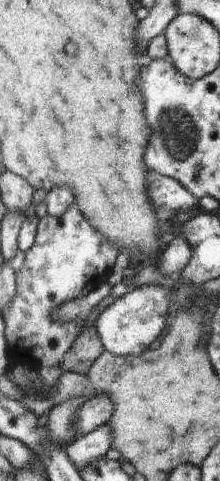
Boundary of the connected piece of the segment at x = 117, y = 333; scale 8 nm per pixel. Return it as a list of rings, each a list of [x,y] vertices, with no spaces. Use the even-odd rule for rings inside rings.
[[[158,284],[141,285],[123,297],[116,298],[114,303],[104,309],[100,317],[95,320],[96,331],[104,350],[116,356],[136,356],[148,350],[160,337],[162,325],[166,323],[168,305],[170,305],[168,289]],[[162,313],[164,313],[164,321],[162,321]]]

